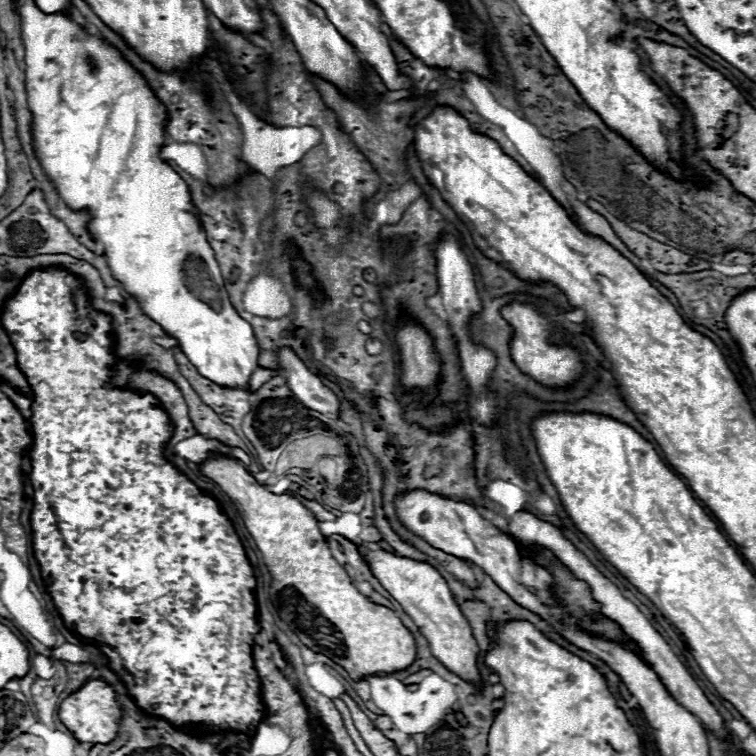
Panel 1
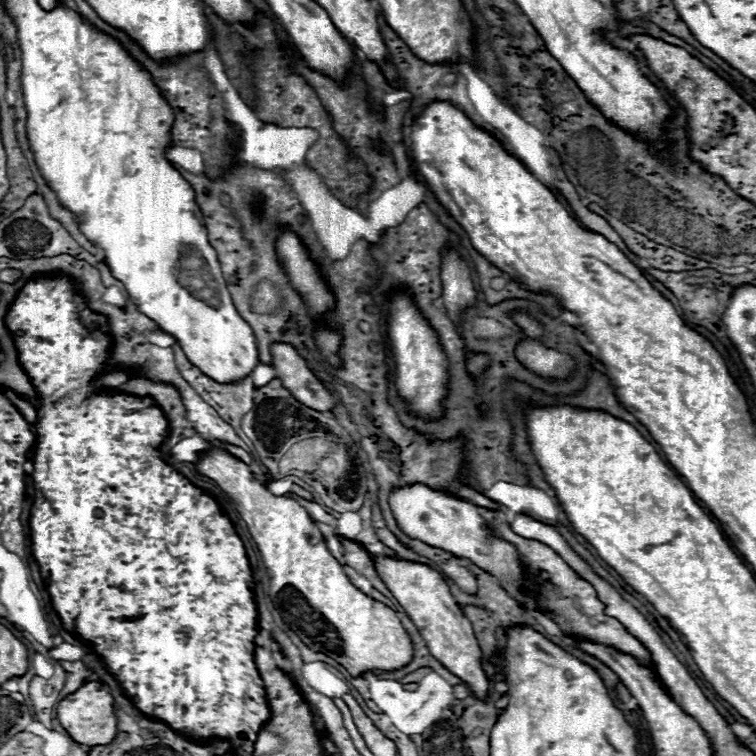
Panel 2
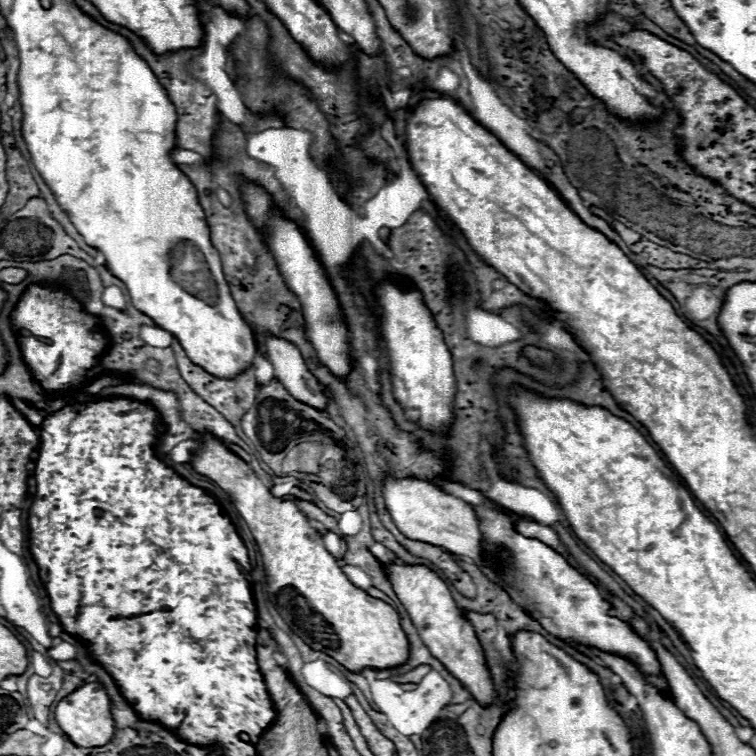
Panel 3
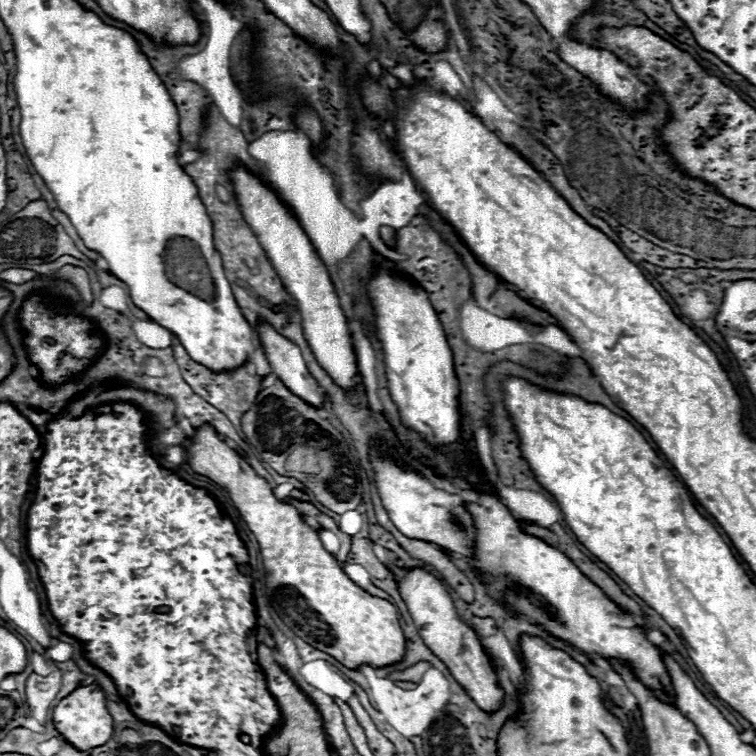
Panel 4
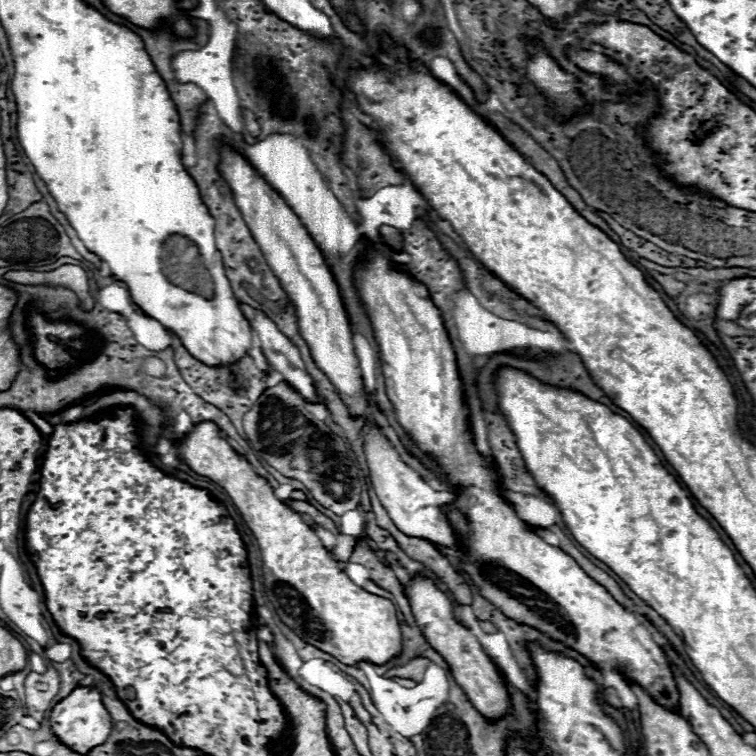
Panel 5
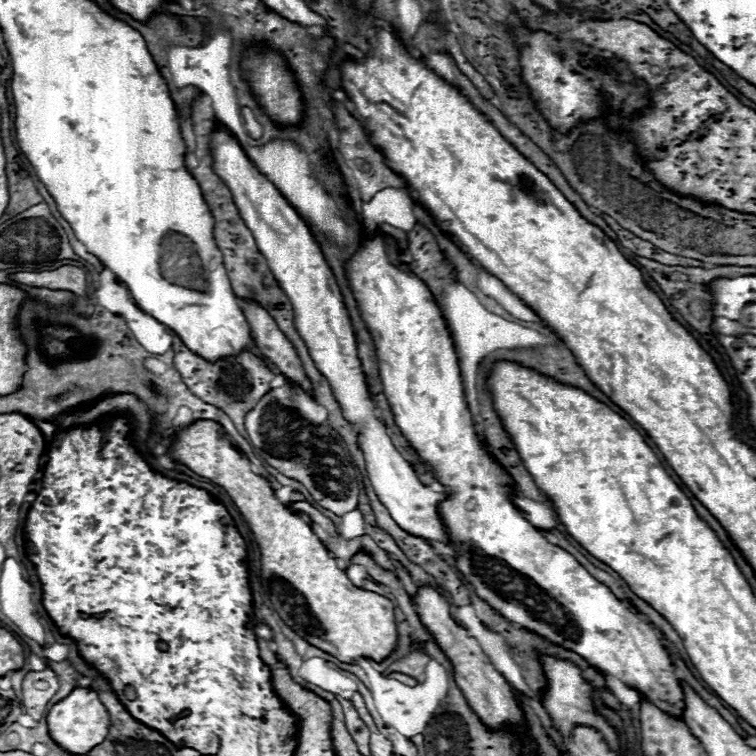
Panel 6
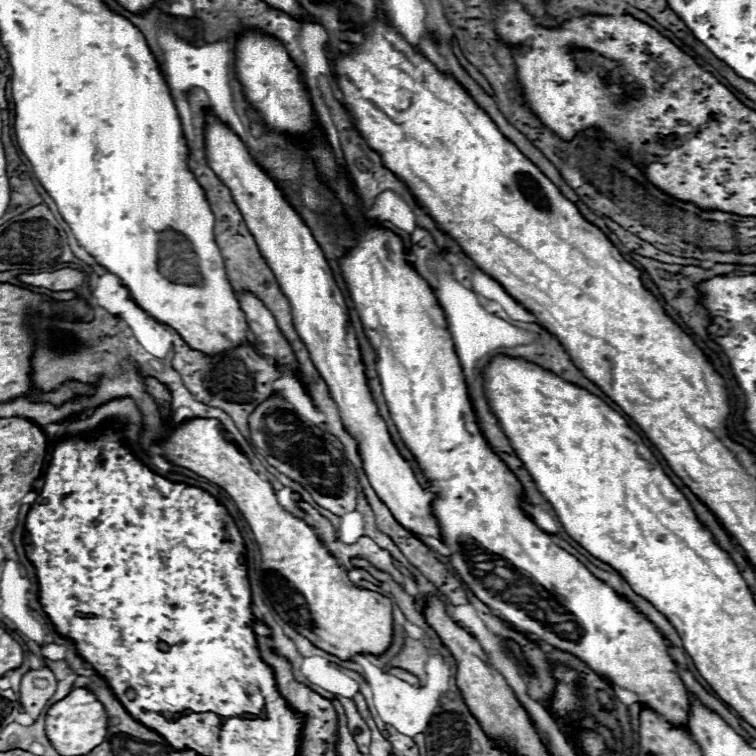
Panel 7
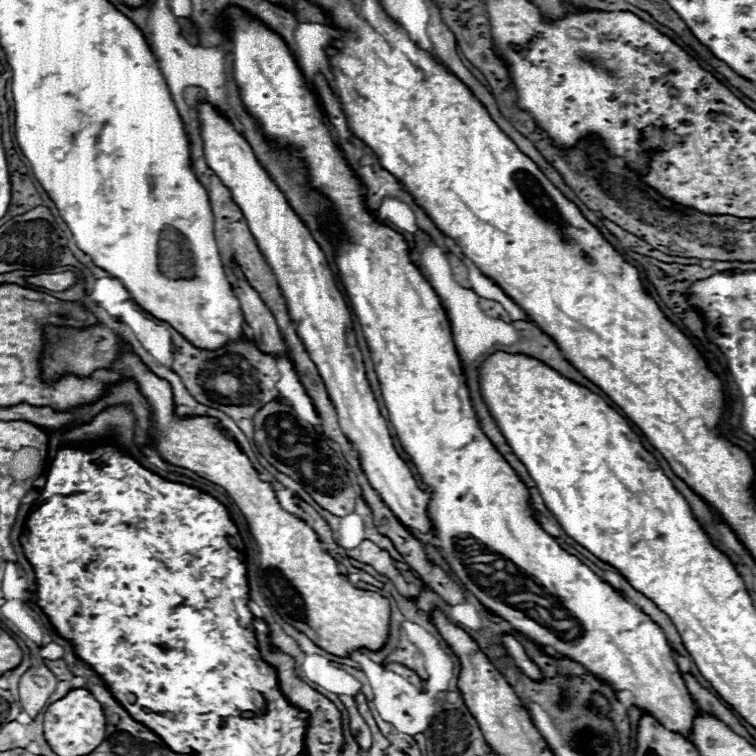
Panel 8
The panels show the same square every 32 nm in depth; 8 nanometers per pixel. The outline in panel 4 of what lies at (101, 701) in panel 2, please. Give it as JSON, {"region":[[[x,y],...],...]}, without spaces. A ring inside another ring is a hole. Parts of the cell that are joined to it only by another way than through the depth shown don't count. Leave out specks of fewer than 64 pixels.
{"region":[[[98,684],[80,686],[72,694],[62,698],[52,712],[52,720],[54,720],[54,726],[60,730],[62,738],[66,742],[70,742],[72,746],[76,746],[78,750],[102,746],[104,742],[110,740],[110,736],[114,732],[114,720],[106,706],[106,694],[102,692],[102,688]]]}

